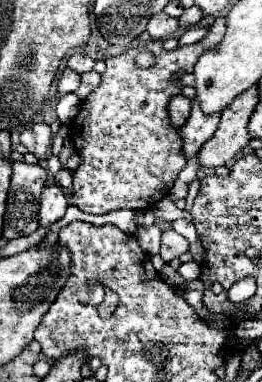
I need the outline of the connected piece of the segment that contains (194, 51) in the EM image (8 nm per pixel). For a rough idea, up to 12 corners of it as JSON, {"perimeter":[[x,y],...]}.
{"perimeter":[[199,43],[137,69],[107,59],[71,139],[81,157],[71,203],[87,213],[147,211],[187,159],[167,103]]}

